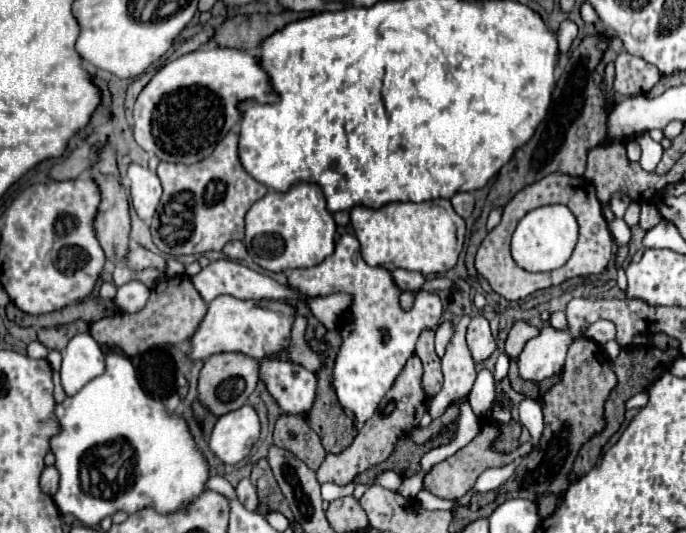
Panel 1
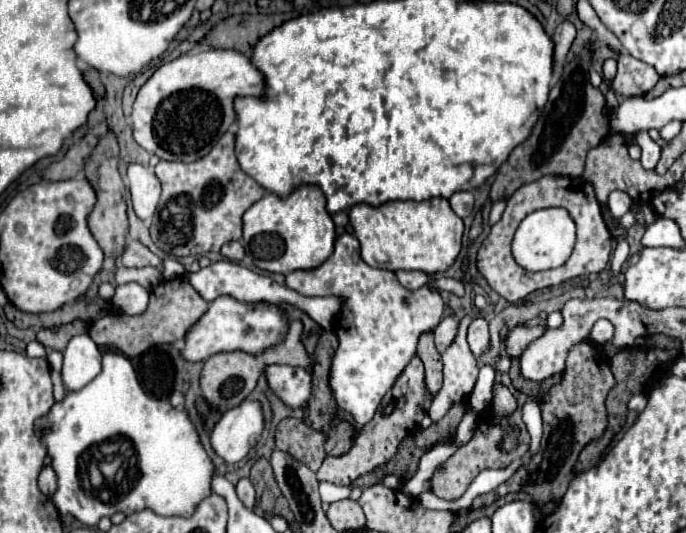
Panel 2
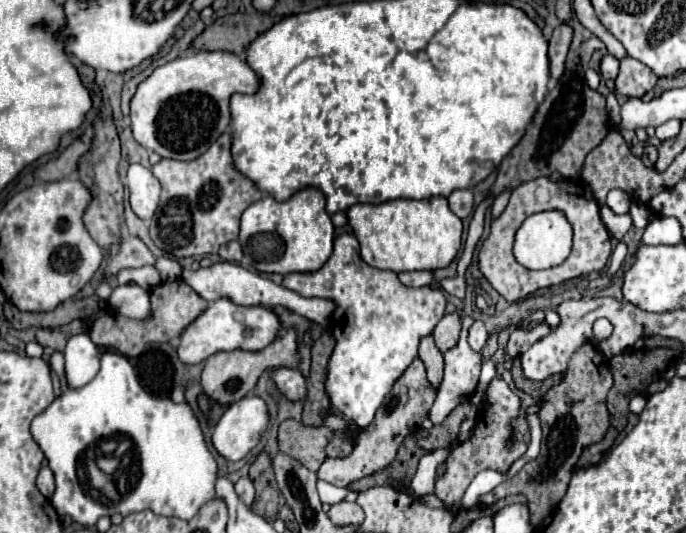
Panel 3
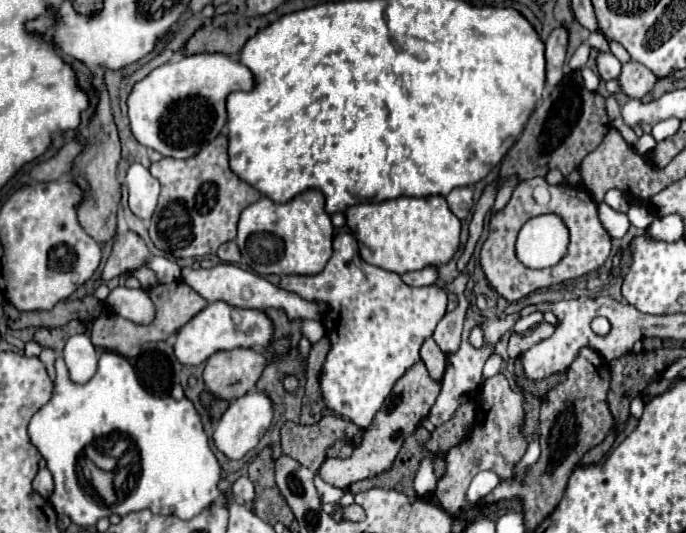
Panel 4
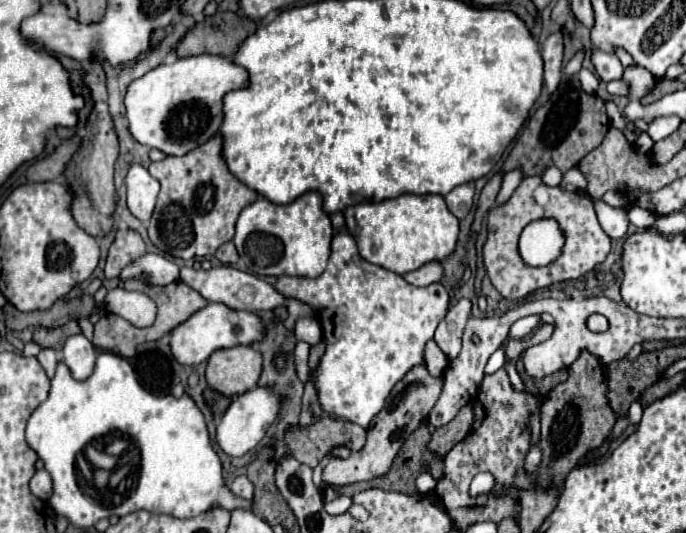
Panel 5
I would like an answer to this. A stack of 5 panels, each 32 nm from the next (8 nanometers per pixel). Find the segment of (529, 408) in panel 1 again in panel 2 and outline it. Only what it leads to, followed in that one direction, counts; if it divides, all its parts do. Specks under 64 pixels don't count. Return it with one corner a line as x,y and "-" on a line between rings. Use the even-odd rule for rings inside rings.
528,402
522,406
522,418
528,426
528,432
532,436
532,442
530,442
530,450
526,457
534,456
540,448
540,438
542,438
542,418
540,418
540,406
538,402

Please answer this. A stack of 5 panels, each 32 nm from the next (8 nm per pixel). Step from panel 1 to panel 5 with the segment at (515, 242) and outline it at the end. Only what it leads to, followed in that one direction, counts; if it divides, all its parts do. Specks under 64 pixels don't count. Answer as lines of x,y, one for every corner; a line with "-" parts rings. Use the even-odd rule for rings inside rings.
556,220
530,222
520,236
520,256
530,266
548,266
564,246
564,234

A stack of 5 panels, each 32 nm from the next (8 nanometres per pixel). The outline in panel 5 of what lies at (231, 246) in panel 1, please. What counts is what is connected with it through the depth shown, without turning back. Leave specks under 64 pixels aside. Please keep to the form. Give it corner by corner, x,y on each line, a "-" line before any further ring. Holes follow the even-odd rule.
226,242
226,244
222,244
218,250
216,250
216,254
214,254
222,264
236,264
238,262
238,252
236,252
236,248
234,248
234,244
232,242

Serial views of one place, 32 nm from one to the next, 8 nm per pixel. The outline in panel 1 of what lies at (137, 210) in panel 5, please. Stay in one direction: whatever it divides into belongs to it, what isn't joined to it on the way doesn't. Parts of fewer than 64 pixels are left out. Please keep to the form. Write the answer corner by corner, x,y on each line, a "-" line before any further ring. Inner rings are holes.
130,164
128,178
130,178
132,206
134,206
136,214
142,220
150,220
154,216
156,206
158,206
160,196
162,196
162,186
160,186
158,176
144,166

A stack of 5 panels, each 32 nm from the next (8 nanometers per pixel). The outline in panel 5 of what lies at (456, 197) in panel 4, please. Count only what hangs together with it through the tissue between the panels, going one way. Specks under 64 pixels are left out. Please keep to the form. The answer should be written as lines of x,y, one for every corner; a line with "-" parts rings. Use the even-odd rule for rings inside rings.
460,184
444,196
444,200
448,204
448,210
458,220
462,220
472,210
472,198
474,198
474,184

